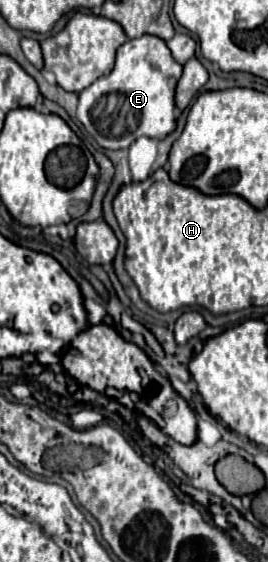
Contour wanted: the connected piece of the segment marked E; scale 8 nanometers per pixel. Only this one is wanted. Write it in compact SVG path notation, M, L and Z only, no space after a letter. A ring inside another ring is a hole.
M141 36L127 40L117 50L113 70L79 94L77 120L107 150L129 148L141 136L161 140L175 130L173 92L181 78L181 68L161 38Z

